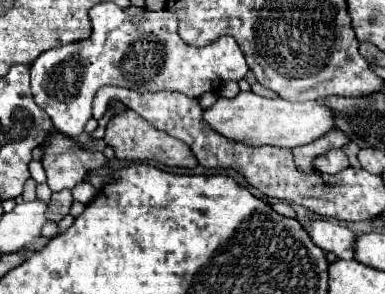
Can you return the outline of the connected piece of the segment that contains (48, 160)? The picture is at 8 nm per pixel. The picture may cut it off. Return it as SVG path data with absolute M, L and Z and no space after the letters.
M59 131L49 133L41 149L41 163L47 173L47 185L51 187L51 191L73 189L83 181L85 173L103 169L109 163L109 159L101 151L89 151L75 139L61 135Z

